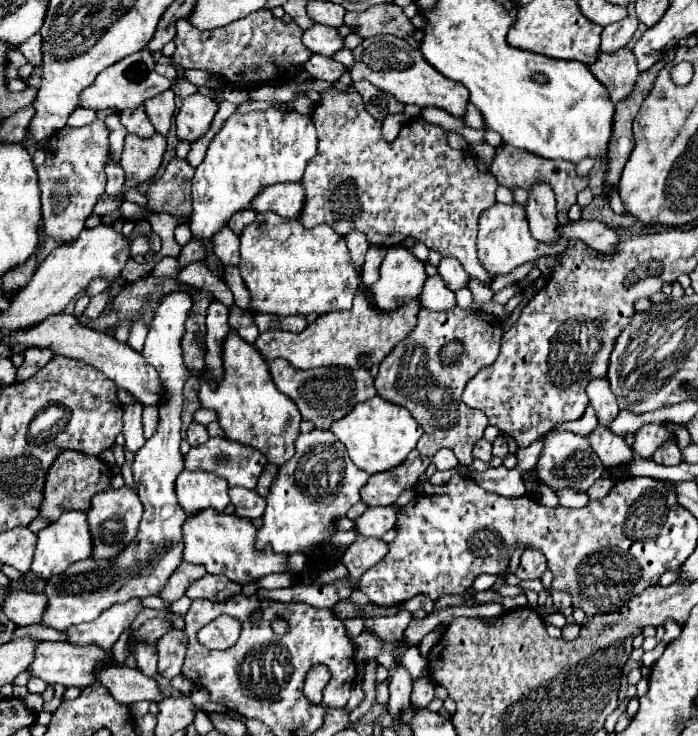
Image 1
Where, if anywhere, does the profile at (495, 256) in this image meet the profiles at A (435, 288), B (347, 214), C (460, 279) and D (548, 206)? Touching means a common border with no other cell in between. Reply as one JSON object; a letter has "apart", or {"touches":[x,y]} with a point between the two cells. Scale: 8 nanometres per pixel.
{"A":"apart","B":{"touches":[476,241]},"C":"apart","D":{"touches":[532,234]}}

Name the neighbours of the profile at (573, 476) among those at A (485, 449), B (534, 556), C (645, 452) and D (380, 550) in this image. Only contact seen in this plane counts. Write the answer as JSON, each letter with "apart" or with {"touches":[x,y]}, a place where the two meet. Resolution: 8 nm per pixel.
{"A":"apart","B":"apart","C":"apart","D":"apart"}

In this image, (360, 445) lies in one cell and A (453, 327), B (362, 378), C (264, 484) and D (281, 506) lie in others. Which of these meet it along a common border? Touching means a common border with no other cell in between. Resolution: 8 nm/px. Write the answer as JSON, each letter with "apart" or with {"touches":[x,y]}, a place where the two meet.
{"A":{"touches":[408,411]},"B":{"touches":[351,410]},"C":"apart","D":{"touches":[348,454]}}

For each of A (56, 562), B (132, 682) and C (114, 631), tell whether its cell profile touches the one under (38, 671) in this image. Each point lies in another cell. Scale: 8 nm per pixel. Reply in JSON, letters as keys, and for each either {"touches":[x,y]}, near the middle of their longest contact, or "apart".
{"A":"apart","B":{"touches":[99,668]},"C":{"touches":[87,644]}}

